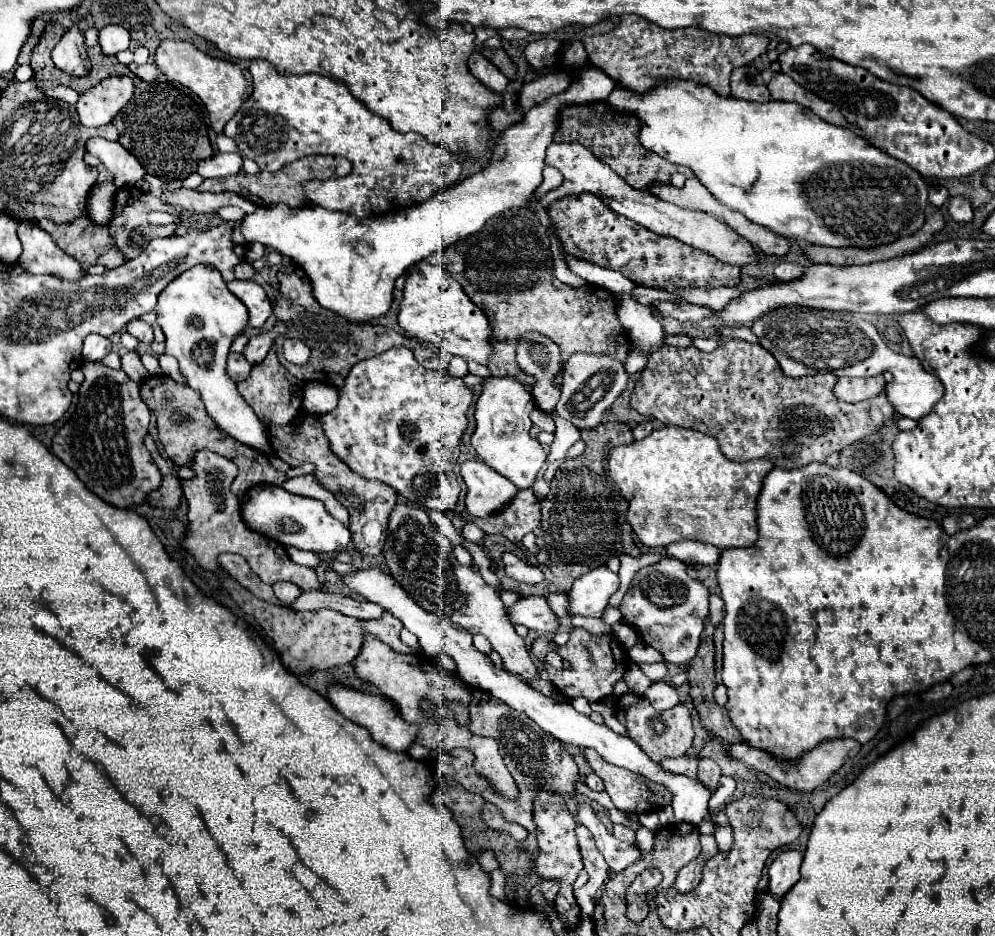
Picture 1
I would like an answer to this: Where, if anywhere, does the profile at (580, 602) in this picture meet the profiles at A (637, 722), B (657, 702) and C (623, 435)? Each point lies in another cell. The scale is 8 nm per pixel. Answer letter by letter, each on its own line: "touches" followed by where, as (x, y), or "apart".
A: apart
B: apart
C: touches (584, 574)

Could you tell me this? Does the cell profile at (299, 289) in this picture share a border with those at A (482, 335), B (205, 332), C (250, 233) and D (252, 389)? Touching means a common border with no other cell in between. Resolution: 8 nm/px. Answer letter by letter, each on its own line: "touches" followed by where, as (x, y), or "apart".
A: touches (411, 337)
B: apart
C: touches (317, 299)
D: touches (285, 367)

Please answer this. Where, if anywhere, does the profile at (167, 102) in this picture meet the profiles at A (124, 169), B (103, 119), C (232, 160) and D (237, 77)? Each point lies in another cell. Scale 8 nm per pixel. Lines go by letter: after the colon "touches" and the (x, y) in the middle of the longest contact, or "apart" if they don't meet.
A: touches (133, 156)
B: touches (130, 100)
C: touches (202, 161)
D: touches (200, 99)

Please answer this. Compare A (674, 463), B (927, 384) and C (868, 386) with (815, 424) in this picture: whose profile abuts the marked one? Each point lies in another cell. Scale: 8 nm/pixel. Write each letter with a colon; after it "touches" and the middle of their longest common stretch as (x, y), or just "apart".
A: touches (719, 445)
B: touches (794, 376)
C: touches (851, 402)

